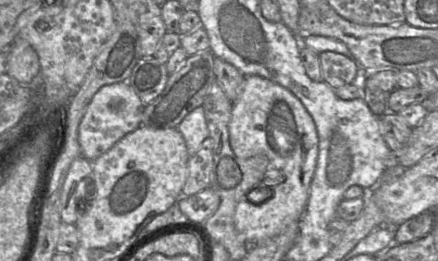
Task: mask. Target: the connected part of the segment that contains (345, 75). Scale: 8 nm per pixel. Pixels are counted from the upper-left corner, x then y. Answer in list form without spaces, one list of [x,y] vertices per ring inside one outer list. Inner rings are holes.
[[[332,51],[319,56],[323,81],[334,89],[352,84],[360,67],[354,58]]]

